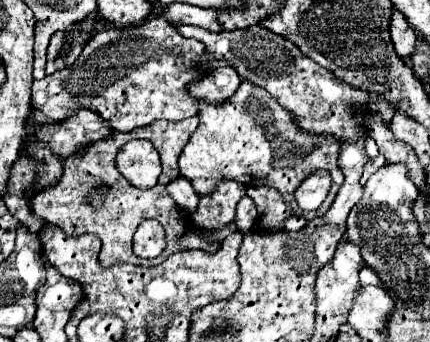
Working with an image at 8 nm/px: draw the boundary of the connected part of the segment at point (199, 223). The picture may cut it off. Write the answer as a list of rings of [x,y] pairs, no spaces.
[[[222,181],[212,195],[200,199],[198,209],[192,213],[192,221],[200,229],[220,229],[234,221],[236,203],[246,195],[246,187],[236,181]]]

